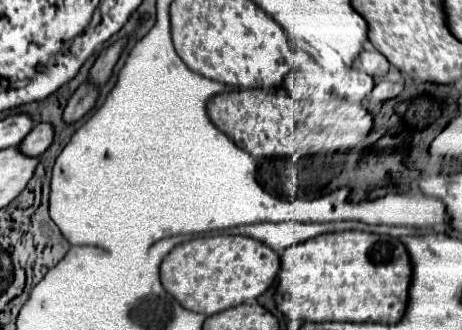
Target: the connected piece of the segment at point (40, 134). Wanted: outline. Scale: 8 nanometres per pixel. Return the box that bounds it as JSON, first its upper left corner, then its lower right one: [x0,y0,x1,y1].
[17,123,53,157]

